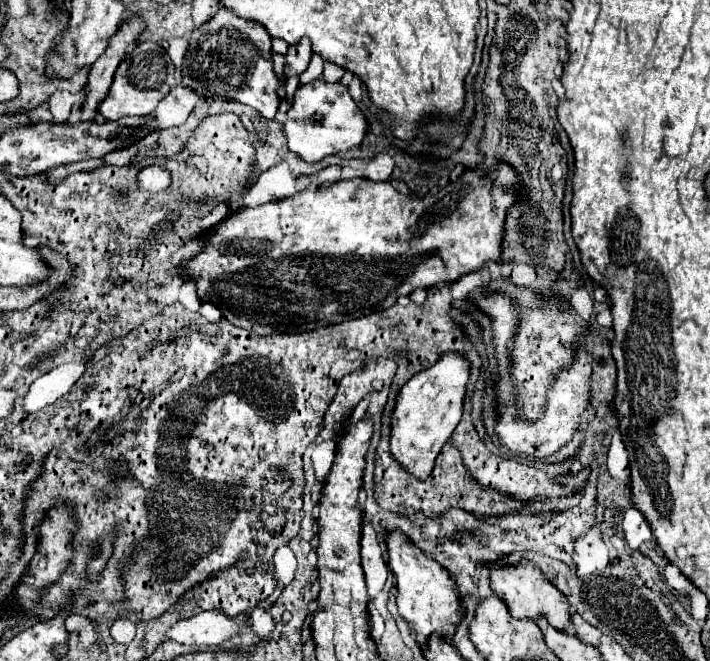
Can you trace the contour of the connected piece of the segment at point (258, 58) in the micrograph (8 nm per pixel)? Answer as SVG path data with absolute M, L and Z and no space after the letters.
M221 8L207 24L199 26L191 38L189 38L189 50L183 62L183 82L201 92L201 96L205 98L213 98L215 94L227 96L235 102L243 102L251 108L255 108L263 118L273 120L277 114L277 108L281 104L281 98L277 96L277 88L285 84L285 78L281 80L273 66L271 66L271 36L265 30L265 26L261 26L259 22L249 22L247 18L237 18L237 14L233 14L233 10L225 10Z

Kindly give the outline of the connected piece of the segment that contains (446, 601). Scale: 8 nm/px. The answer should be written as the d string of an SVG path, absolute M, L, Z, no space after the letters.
M389 534L385 538L389 550L389 568L397 580L397 606L405 620L413 622L415 636L419 644L425 644L431 634L439 634L443 638L451 638L455 626L463 618L463 610L459 606L459 594L455 592L455 582L449 572L439 564L429 560L421 548L413 546L405 534Z

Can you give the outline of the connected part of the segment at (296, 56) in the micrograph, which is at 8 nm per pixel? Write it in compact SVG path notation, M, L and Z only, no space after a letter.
M303 38L299 44L289 46L287 54L285 54L285 76L295 76L295 74L303 74L311 62L313 56L313 48L311 42L307 38Z

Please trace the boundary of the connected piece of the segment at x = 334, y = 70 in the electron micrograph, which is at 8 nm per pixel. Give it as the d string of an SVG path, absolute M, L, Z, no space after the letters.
M327 62L325 64L325 70L323 70L323 76L325 76L325 82L339 82L341 76L345 74L345 68L343 66L333 66L333 62Z

